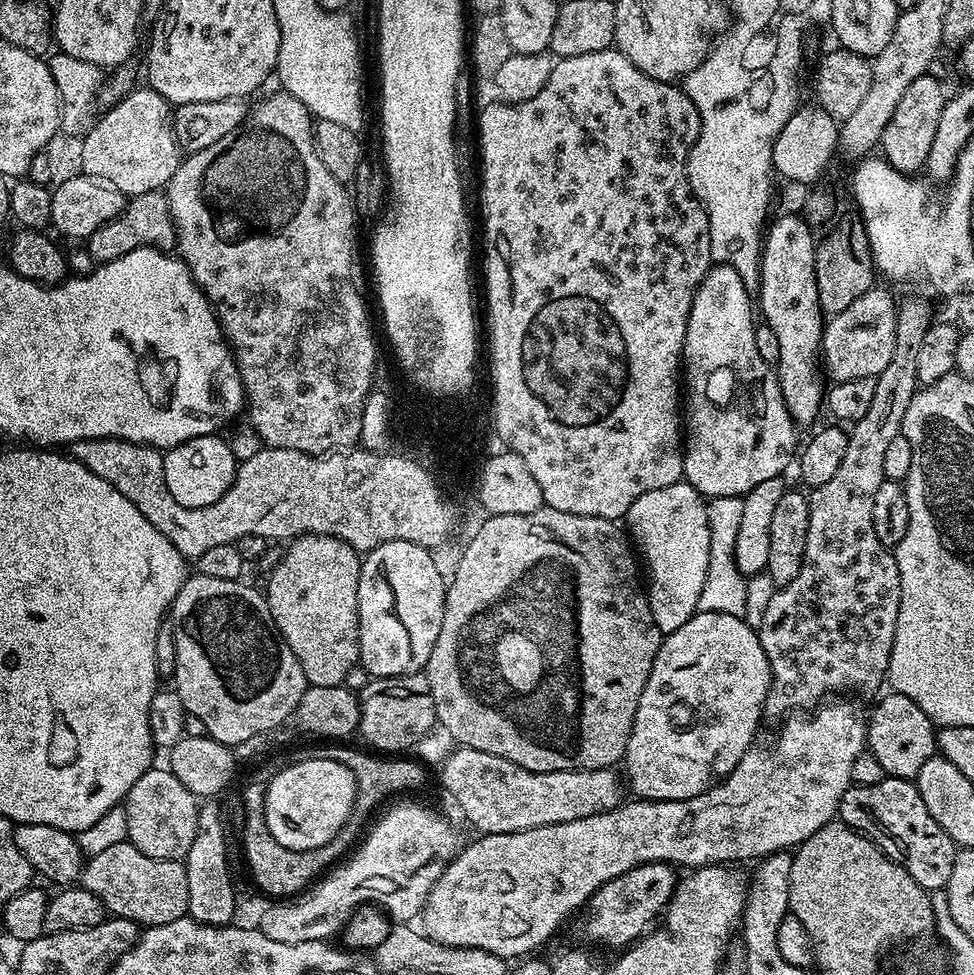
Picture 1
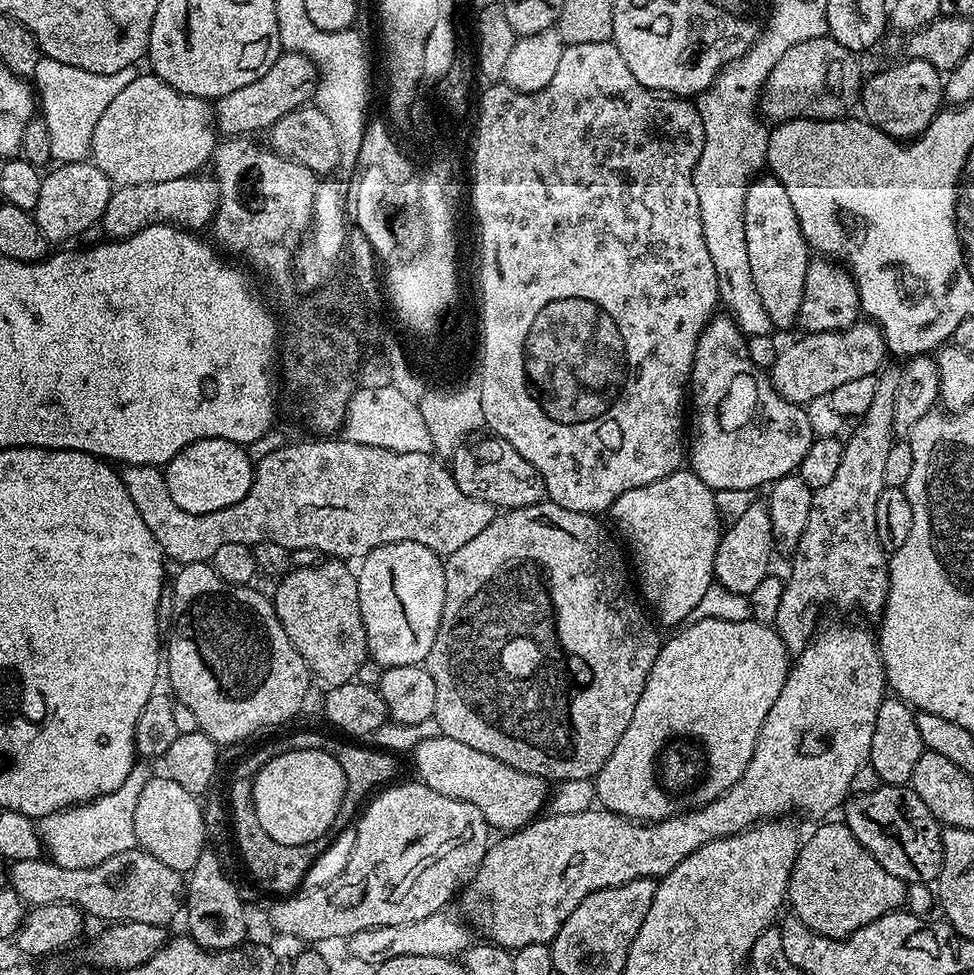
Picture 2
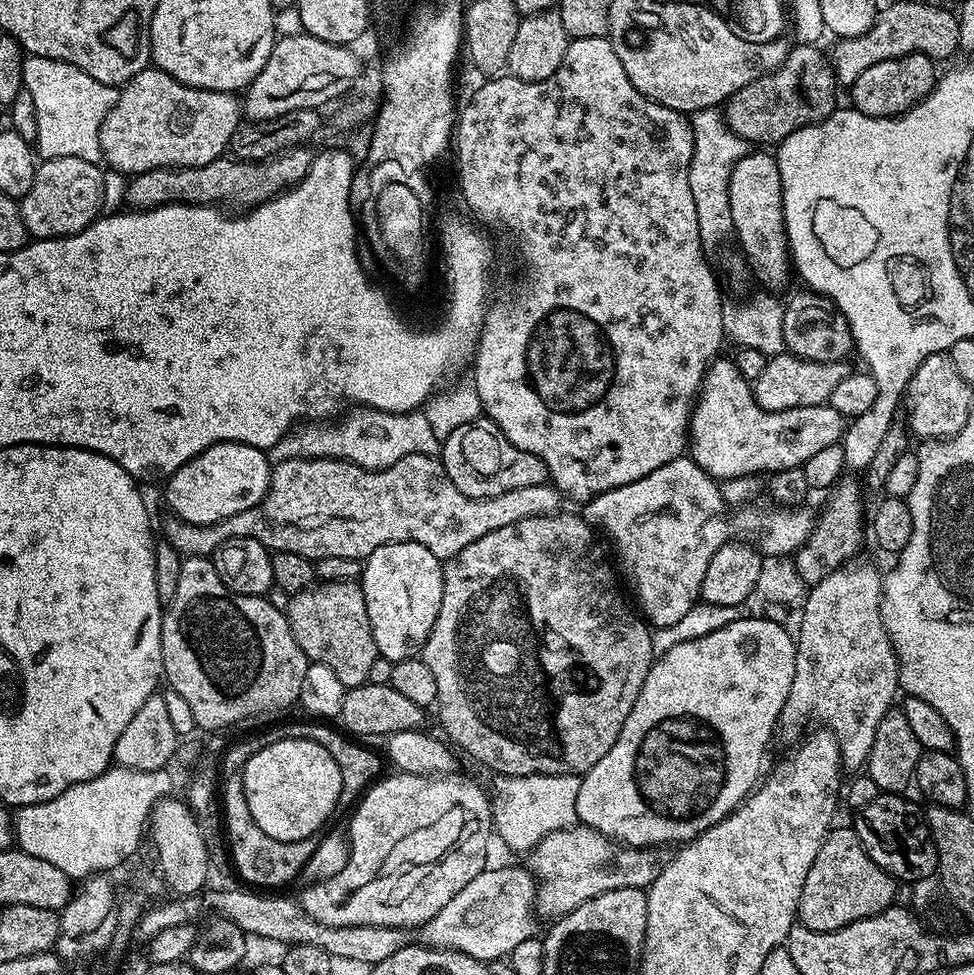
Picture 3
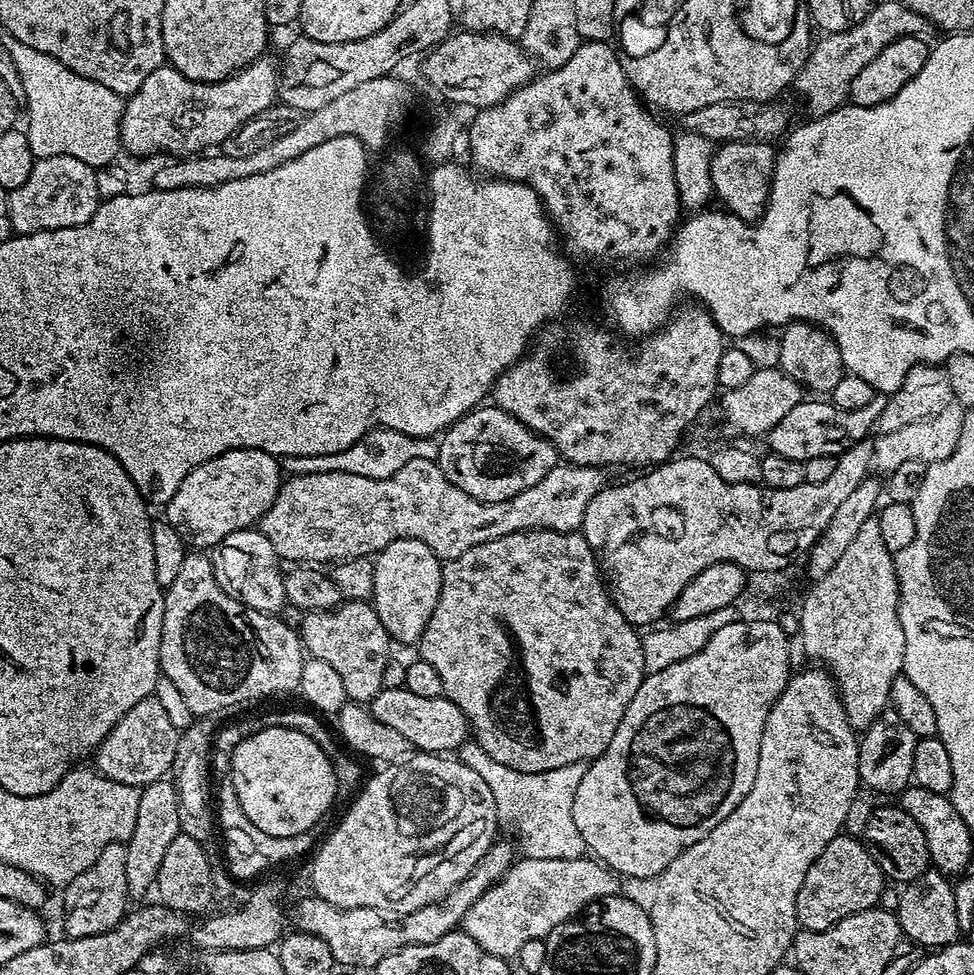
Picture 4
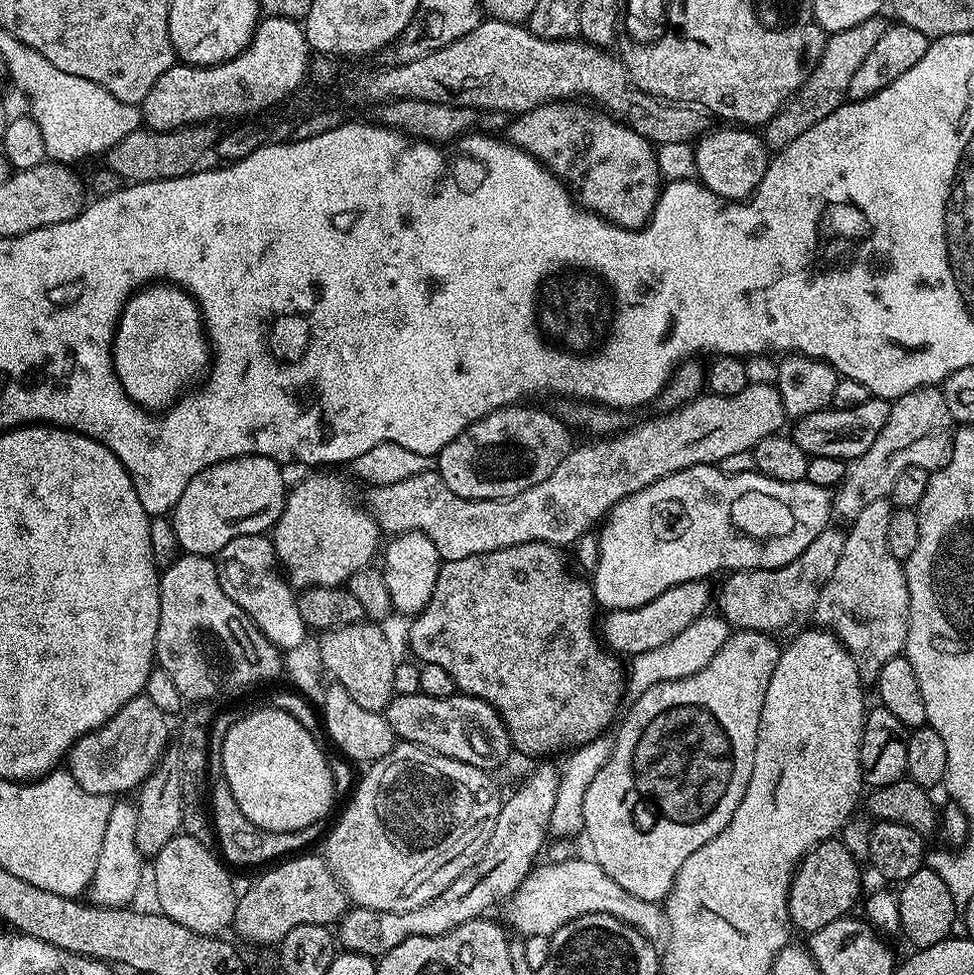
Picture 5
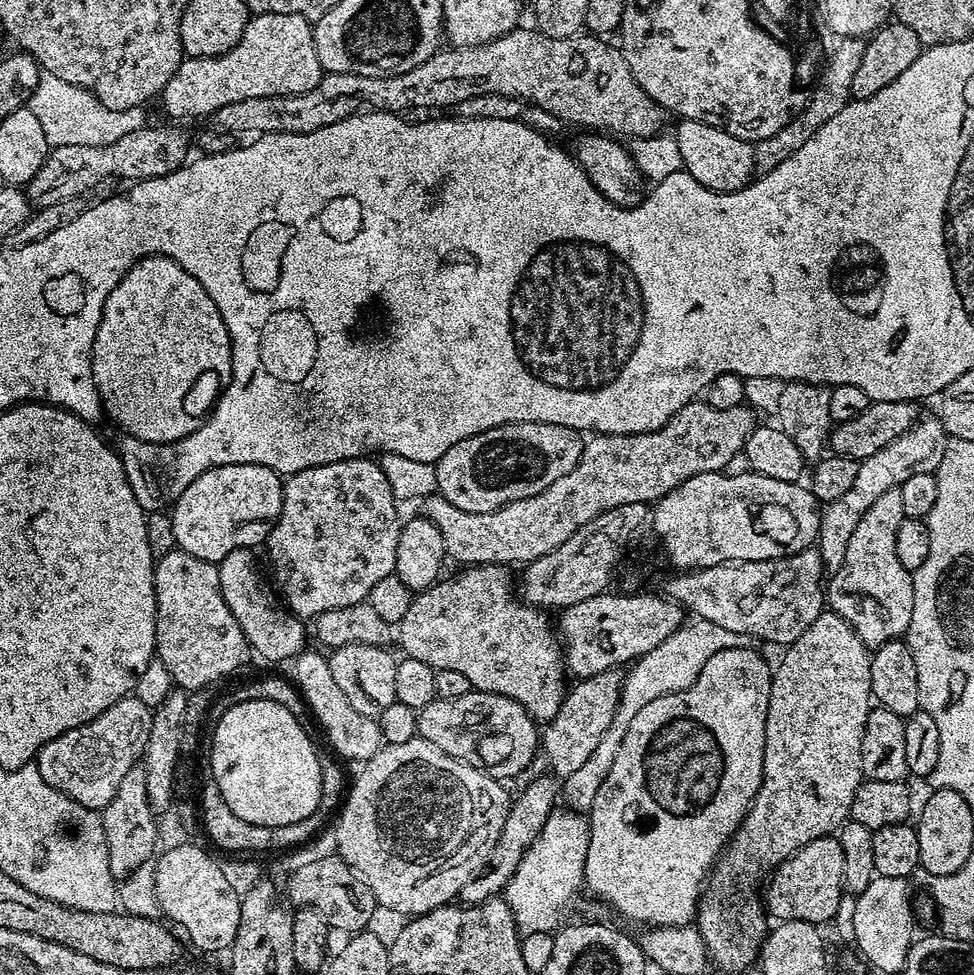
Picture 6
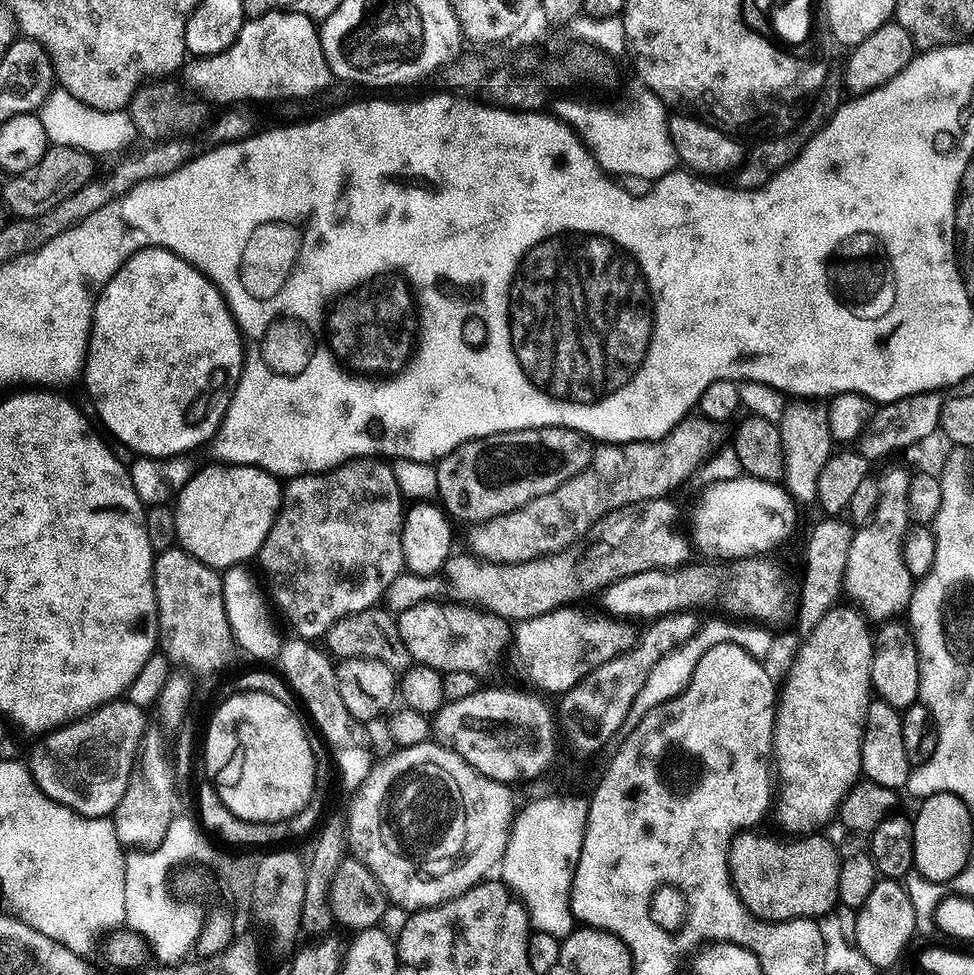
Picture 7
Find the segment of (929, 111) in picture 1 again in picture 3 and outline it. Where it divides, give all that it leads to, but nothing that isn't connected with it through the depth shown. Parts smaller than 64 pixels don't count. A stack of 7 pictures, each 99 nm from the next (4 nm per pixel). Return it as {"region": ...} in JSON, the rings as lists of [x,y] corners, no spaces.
{"region":[[[917,52],[906,54],[902,58],[890,58],[886,62],[878,62],[878,66],[869,66],[862,74],[858,74],[858,78],[850,86],[851,107],[857,108],[859,112],[867,116],[900,116],[903,112],[909,112],[918,101],[931,94],[938,79],[936,68],[937,65],[929,56]]]}

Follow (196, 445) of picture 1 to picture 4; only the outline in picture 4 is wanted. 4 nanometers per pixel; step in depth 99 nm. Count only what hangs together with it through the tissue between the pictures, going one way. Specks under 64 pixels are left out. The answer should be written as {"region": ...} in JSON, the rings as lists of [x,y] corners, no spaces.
{"region":[[[235,448],[202,462],[182,478],[182,486],[174,490],[174,498],[166,506],[166,519],[193,549],[215,549],[230,534],[259,525],[262,514],[270,510],[279,494],[281,483],[282,464],[277,457],[253,448]]]}

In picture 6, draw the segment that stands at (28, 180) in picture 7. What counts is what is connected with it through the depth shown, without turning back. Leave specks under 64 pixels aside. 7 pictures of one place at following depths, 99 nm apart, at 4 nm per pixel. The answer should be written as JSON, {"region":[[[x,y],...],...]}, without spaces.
{"region":[[[145,126],[126,134],[109,145],[56,146],[49,151],[41,169],[26,185],[29,205],[37,209],[54,206],[63,200],[87,197],[88,188],[96,188],[111,176],[121,176],[127,182],[139,182],[170,174],[183,168],[184,151],[188,140],[176,128],[152,128]]]}

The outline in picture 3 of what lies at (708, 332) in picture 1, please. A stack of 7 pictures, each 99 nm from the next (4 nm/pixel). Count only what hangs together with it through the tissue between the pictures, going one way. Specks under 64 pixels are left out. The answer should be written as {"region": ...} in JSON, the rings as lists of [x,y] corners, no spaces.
{"region":[[[724,359],[713,360],[706,370],[700,384],[700,394],[692,409],[690,425],[690,459],[713,480],[719,482],[726,478],[740,478],[742,474],[771,474],[787,468],[798,468],[813,454],[826,450],[826,446],[834,446],[843,441],[846,417],[838,414],[838,410],[829,408],[827,404],[802,406],[781,412],[762,410],[752,393],[752,384],[742,378],[731,359]]]}

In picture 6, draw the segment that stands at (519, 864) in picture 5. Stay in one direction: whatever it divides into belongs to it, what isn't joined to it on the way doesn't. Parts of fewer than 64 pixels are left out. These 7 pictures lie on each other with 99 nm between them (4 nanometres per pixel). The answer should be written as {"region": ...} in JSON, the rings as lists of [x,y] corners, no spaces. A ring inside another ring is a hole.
{"region":[[[609,668],[592,677],[577,679],[575,683],[573,688],[571,685],[565,691],[564,701],[558,714],[554,714],[554,718],[547,721],[542,728],[542,756],[548,759],[548,764],[552,767],[552,772],[557,778],[574,774],[574,770],[582,770],[586,758],[590,758],[590,754],[594,754],[594,749],[598,747],[598,742],[602,742],[602,734],[606,734],[606,729],[610,726],[610,722],[614,718],[614,710],[618,710],[624,676],[617,669]],[[540,776],[537,780],[532,780],[520,792],[520,797],[511,801],[506,826],[502,826],[502,834],[492,851],[492,857],[488,860],[486,867],[477,872],[476,876],[466,886],[462,886],[458,900],[461,905],[481,904],[487,900],[499,897],[503,893],[511,876],[518,870],[519,863],[522,862],[523,855],[528,847],[538,838],[539,832],[546,825],[546,820],[550,818],[553,809],[557,807],[558,797],[562,788],[559,783],[552,784],[548,776]]]}

